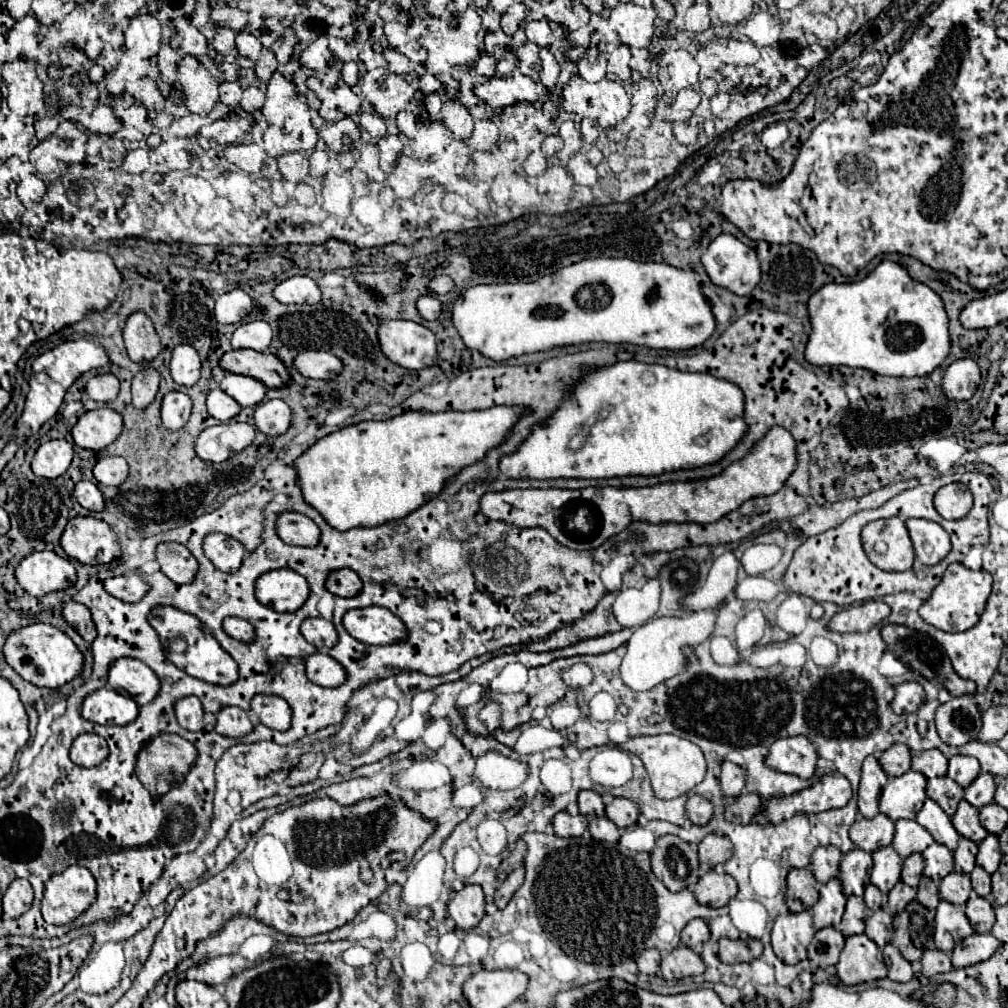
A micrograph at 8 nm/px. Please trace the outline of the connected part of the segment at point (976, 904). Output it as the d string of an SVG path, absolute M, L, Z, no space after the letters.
M971 893L969 901L967 901L965 915L967 915L971 927L977 933L989 933L991 927L993 927L993 923L995 923L993 905L985 897L979 897L977 893Z

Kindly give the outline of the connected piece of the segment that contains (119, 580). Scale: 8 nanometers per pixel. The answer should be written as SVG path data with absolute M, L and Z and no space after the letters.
M135 573L109 577L109 579L103 581L103 587L105 587L105 591L109 595L113 595L113 597L117 597L121 601L127 601L127 603L139 601L149 591L149 585Z

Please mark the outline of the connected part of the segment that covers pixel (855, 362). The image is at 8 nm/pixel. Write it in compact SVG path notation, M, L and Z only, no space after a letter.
M881 261L861 281L823 285L811 295L807 309L811 333L805 345L805 359L813 365L847 365L891 377L921 377L929 375L949 355L947 313L941 297L927 285L911 279L909 273L893 261Z

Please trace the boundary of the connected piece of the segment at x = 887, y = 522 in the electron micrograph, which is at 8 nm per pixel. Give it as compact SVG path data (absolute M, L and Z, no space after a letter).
M889 517L867 523L861 529L861 541L875 567L883 571L907 571L913 567L915 551L901 519Z

